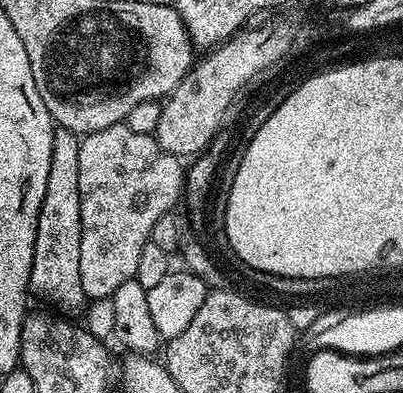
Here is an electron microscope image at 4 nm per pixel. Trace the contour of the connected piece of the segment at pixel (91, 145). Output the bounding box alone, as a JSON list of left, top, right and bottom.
[78,123,184,298]

